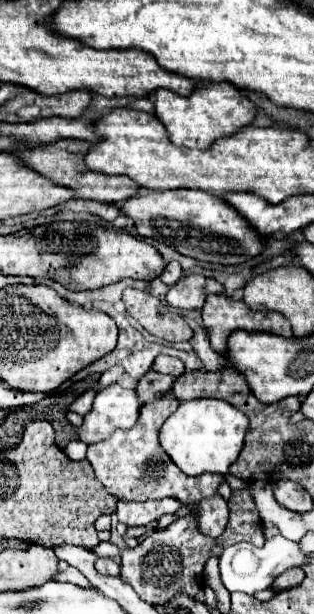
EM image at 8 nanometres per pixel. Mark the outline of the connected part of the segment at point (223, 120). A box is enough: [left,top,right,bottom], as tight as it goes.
[155,83,257,151]

